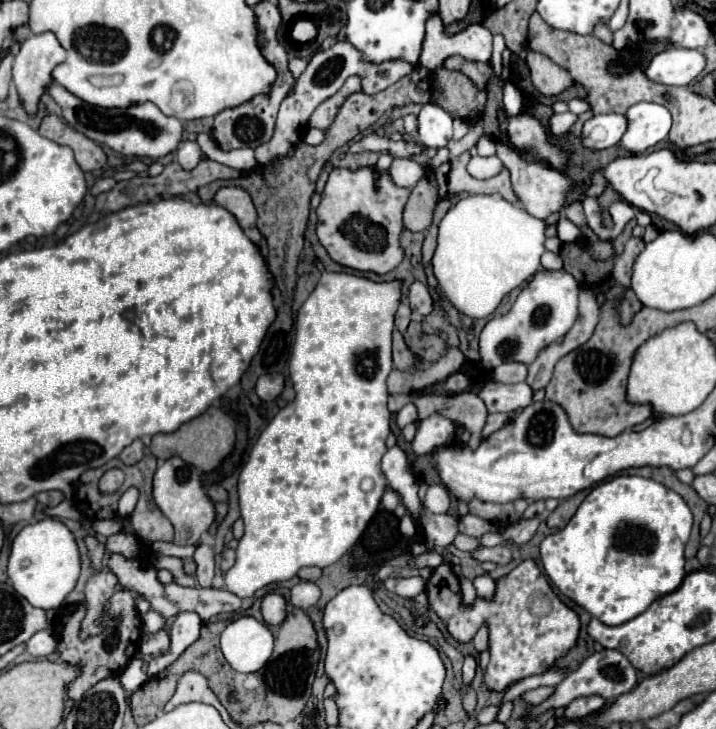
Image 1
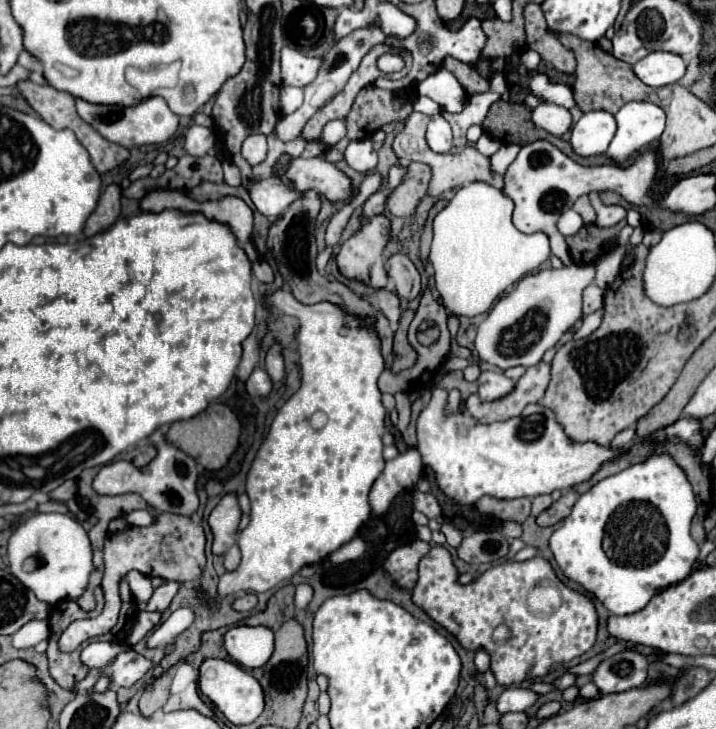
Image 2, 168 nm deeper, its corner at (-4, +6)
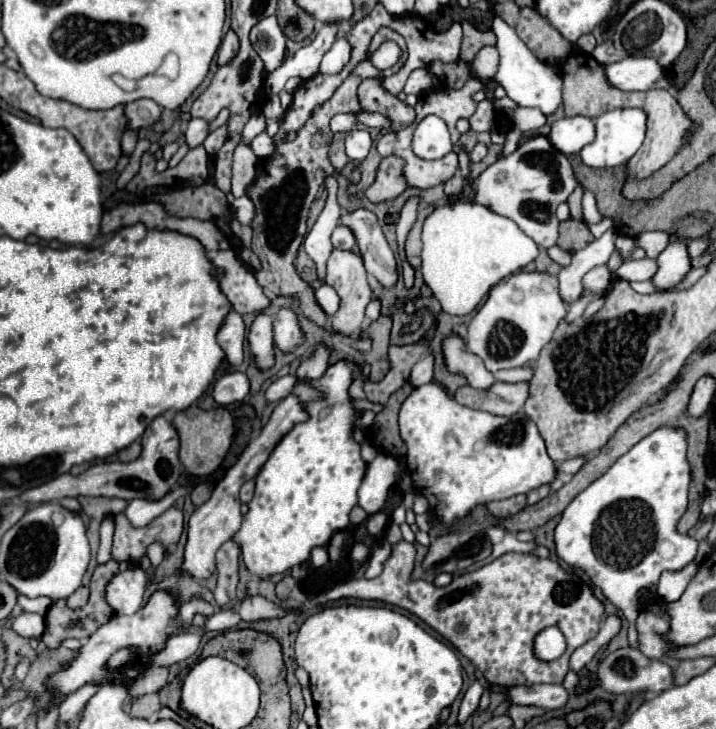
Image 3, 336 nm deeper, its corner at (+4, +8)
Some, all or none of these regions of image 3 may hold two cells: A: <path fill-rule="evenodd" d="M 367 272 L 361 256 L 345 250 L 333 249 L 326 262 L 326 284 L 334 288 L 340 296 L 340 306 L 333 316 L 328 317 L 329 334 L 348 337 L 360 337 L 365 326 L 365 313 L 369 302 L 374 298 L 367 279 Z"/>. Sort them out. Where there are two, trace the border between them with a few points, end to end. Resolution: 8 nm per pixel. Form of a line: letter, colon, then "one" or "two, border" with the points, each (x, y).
A: one

